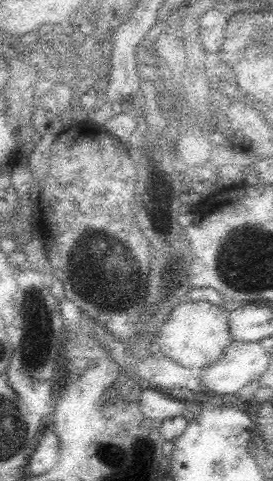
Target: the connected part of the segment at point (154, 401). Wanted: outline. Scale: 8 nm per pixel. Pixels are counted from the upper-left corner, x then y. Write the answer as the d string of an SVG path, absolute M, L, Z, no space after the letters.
M148 389L148 391L142 391L140 407L142 407L142 413L148 419L160 419L160 421L164 421L180 414L189 415L191 411L188 411L188 409L192 405L182 403L178 399L172 399L172 397L164 397L162 393Z

